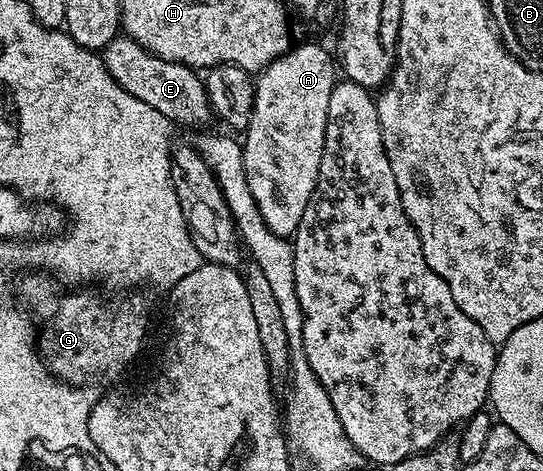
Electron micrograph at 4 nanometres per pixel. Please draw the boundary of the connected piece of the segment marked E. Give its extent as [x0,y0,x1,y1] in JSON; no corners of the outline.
[102,34,213,126]

